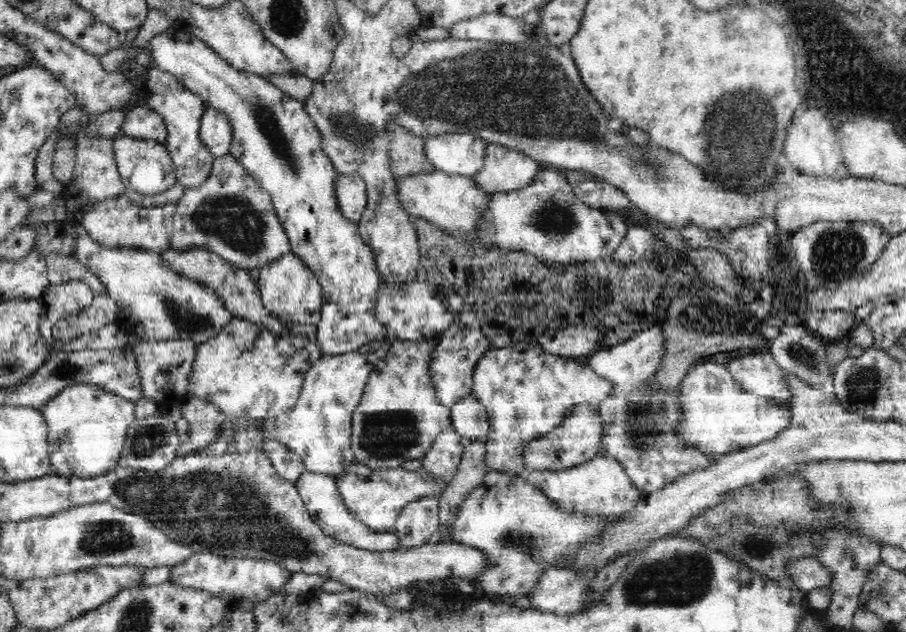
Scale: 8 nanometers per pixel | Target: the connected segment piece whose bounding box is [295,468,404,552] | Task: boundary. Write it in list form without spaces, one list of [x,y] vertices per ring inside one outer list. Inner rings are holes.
[[[304,469],[298,482],[295,484],[299,491],[305,507],[310,513],[310,518],[317,523],[324,534],[335,538],[342,544],[354,546],[369,551],[382,552],[385,550],[404,549],[401,546],[395,531],[391,532],[374,532],[371,531],[364,523],[356,520],[342,502],[342,495],[338,491],[336,478],[326,474],[315,474],[308,469]]]

